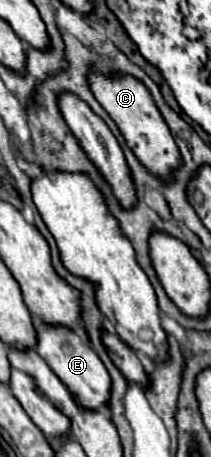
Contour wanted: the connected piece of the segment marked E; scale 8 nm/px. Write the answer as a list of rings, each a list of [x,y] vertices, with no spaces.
[[[36,322],[38,332],[38,348],[36,352],[42,356],[42,360],[52,368],[52,372],[60,378],[62,384],[66,384],[68,392],[76,398],[76,402],[86,410],[100,410],[108,406],[110,402],[110,374],[98,354],[80,340],[80,336],[74,330],[62,328],[62,326],[46,326],[42,322]]]

